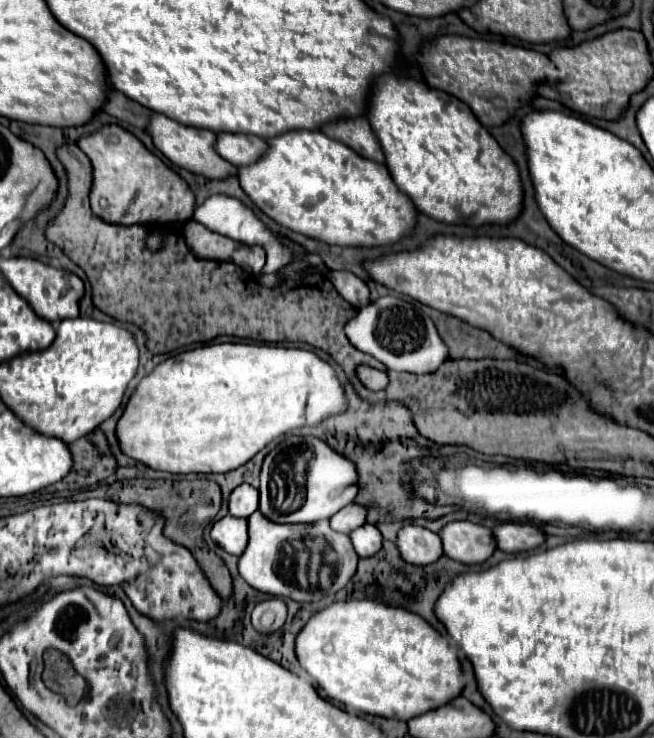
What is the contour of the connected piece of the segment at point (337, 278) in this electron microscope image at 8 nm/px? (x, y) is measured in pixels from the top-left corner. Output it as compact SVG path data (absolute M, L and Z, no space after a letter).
M330 271L328 277L332 279L338 293L354 307L370 305L370 289L360 277L356 277L350 271Z

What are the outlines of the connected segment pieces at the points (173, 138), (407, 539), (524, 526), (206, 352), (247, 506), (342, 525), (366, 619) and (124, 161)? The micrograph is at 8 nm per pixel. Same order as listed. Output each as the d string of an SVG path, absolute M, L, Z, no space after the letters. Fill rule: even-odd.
M156 113L152 119L150 119L150 127L148 127L152 139L154 139L154 145L178 167L190 171L190 173L196 173L196 175L202 175L206 179L226 179L230 175L238 175L238 167L234 167L232 163L228 163L226 159L222 159L218 153L216 153L216 133L214 131L208 131L208 129L194 129L194 127L186 127L186 125L180 125L176 123L174 119L168 119L160 113Z
M404 525L396 543L402 559L414 565L430 565L444 555L440 535L418 525Z
M500 523L494 527L494 537L498 541L498 549L506 553L530 551L546 541L546 533L528 523Z
M214 343L214 345L204 345L198 349L190 349L190 351L182 351L174 357L168 357L166 361L162 361L160 365L154 367L154 371L150 375L146 375L138 387L134 389L134 393L130 395L126 409L116 425L116 437L120 443L120 449L124 455L156 469L156 471L166 471L168 473L226 473L232 469L238 469L240 465L244 465L246 461L250 461L260 449L264 449L272 439L304 427L304 425L316 425L320 419L328 417L328 415L336 415L344 411L344 391L338 385L336 373L334 369L318 359L312 351L308 349L286 349L286 347L274 347L274 345L250 345L250 343Z
M242 483L230 495L230 515L234 517L250 517L258 509L258 489Z
M350 503L344 509L340 509L336 515L332 515L330 525L332 525L334 531L352 533L354 529L358 529L360 525L366 523L366 515L368 515L368 509L364 505Z
M338 601L316 613L296 637L296 655L302 667L322 687L324 695L348 709L386 719L410 721L462 695L466 685L462 663L450 643L420 615L374 601Z
M108 125L78 141L78 147L90 157L94 167L94 185L90 193L92 211L112 225L172 223L188 221L194 213L194 193L162 159L150 153L142 141L118 125Z

